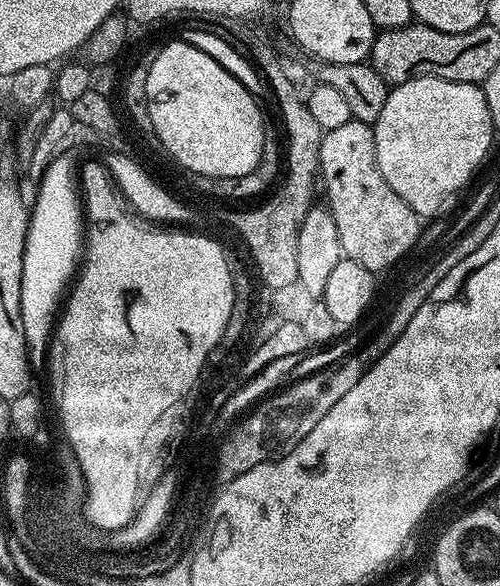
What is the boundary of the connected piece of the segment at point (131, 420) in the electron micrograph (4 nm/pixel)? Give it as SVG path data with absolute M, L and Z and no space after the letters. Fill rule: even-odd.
M101 162L96 163L93 172L86 176L85 192L89 195L89 217L93 224L91 242L87 245L89 269L86 269L84 279L79 282L77 296L74 297L73 304L70 304L69 317L66 317L65 324L61 328L59 350L61 351L63 394L59 397L59 404L61 404L61 424L65 427L64 439L73 448L75 458L78 459L79 466L82 467L82 474L85 479L86 496L83 500L85 518L94 529L105 534L112 534L131 524L134 513L138 509L139 491L136 482L138 479L140 443L143 441L144 434L162 418L168 417L168 412L177 403L180 405L184 401L186 394L191 392L195 386L196 379L199 378L200 371L203 370L205 359L215 350L216 344L223 338L224 328L228 324L228 319L231 318L233 282L229 269L229 259L221 252L213 249L215 240L204 239L192 230L156 232L156 227L147 226L151 228L144 228L143 225L136 224L129 217L129 214L131 215L130 209L114 183L113 176Z

